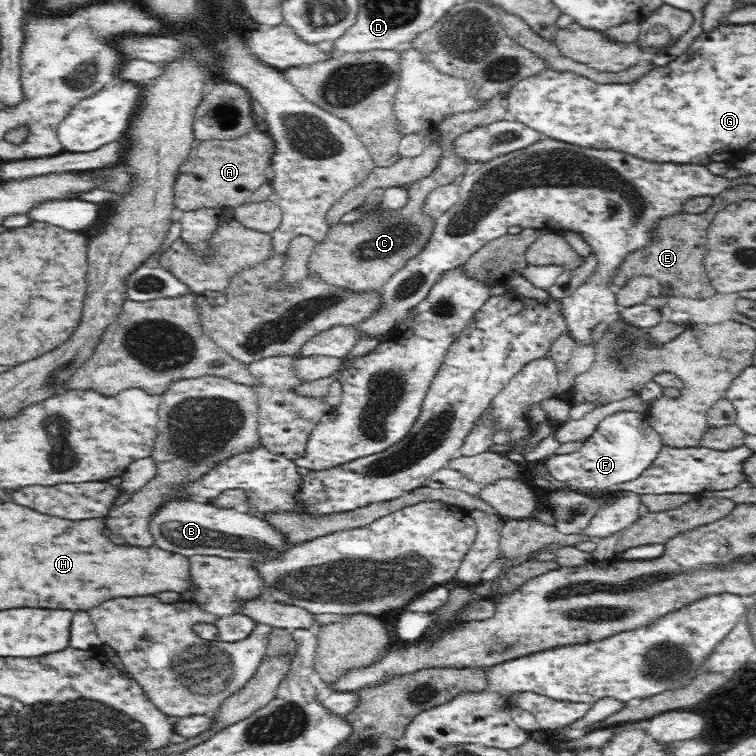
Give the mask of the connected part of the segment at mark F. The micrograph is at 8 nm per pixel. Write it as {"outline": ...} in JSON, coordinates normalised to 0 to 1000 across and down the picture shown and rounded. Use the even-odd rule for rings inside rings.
{"outline":[[[823,544],[804,550],[791,560],[784,574],[778,581],[772,582],[770,593],[765,598],[757,601],[729,602],[720,608],[720,619],[728,630],[738,638],[746,638],[746,646],[728,647],[725,656],[725,677],[730,684],[733,696],[746,706],[767,706],[780,693],[782,685],[788,684],[792,675],[799,669],[812,668],[819,663],[817,651],[824,651],[823,643],[836,636],[841,636],[870,606],[877,595],[878,587],[873,574],[869,574],[865,566],[857,558],[857,548],[845,545]],[[791,648],[794,656],[778,656],[775,651]]]}

